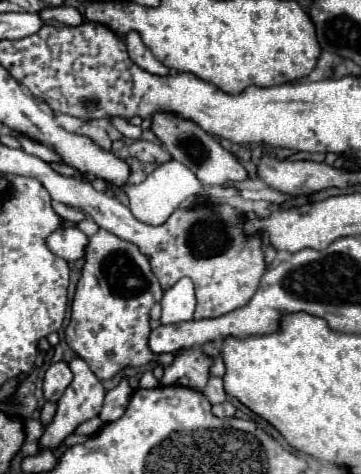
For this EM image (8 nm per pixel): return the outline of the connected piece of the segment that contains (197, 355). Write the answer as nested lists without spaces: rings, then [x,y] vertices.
[[[201,348],[183,350],[175,358],[175,362],[165,368],[161,384],[169,386],[169,384],[175,384],[179,378],[187,376],[189,378],[189,388],[203,390],[207,380],[209,380],[211,364],[213,364],[213,358],[209,354],[205,354]]]

